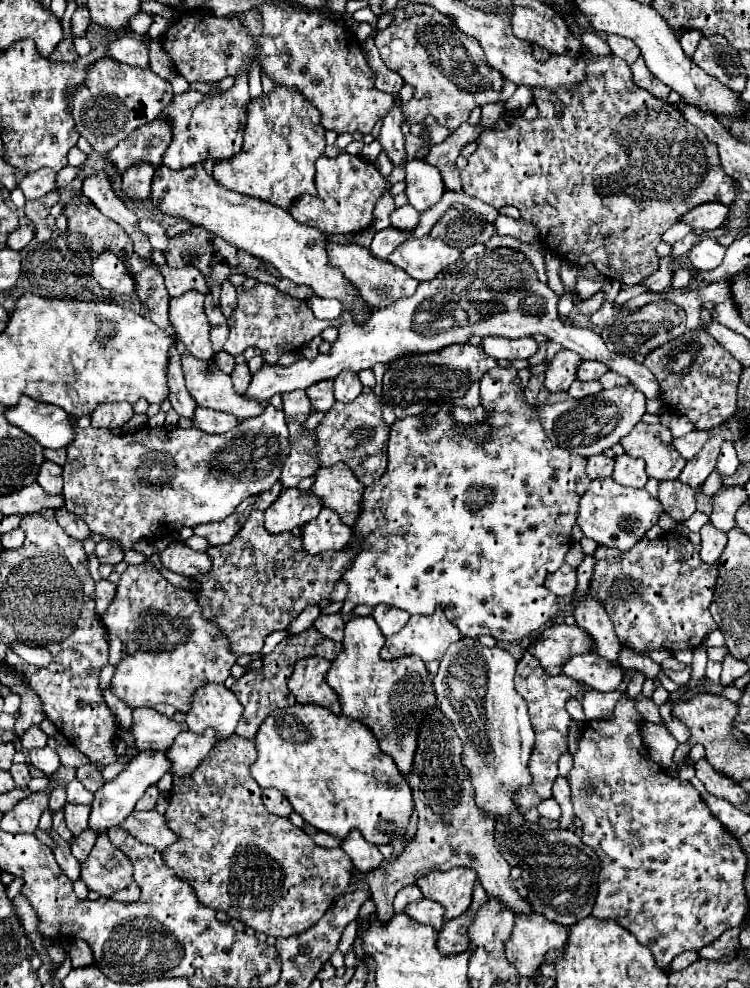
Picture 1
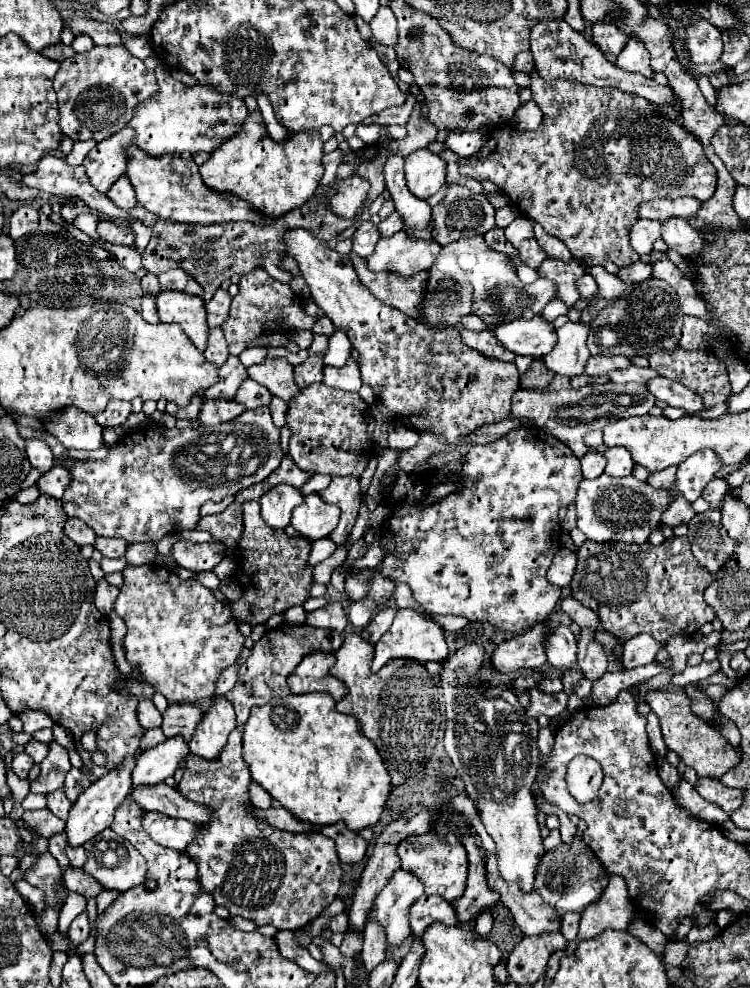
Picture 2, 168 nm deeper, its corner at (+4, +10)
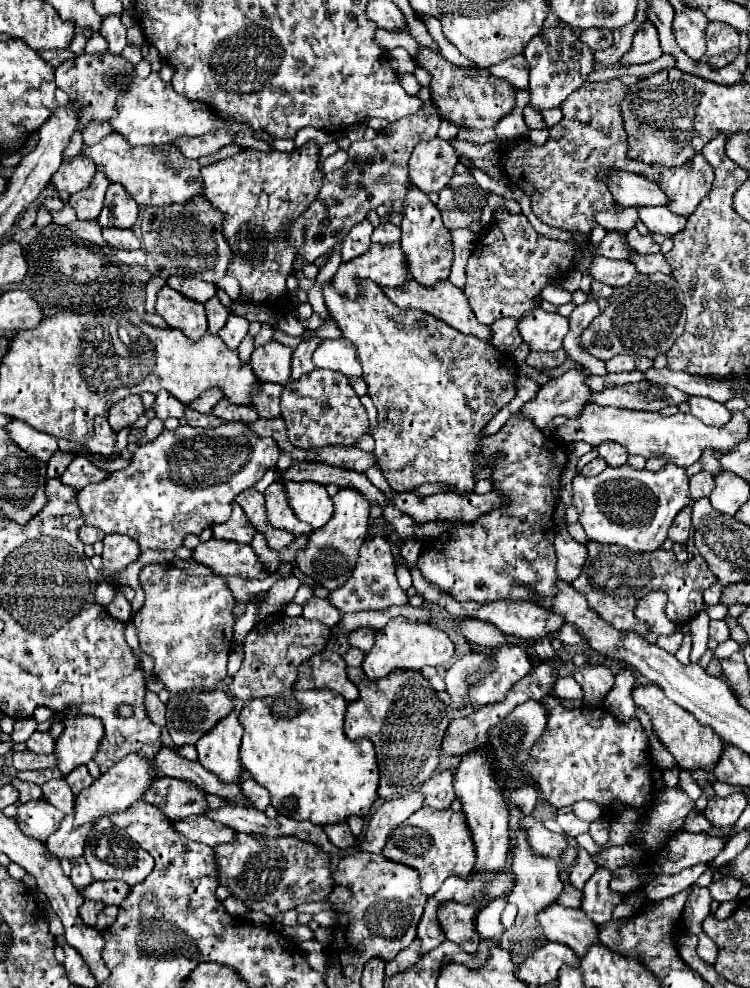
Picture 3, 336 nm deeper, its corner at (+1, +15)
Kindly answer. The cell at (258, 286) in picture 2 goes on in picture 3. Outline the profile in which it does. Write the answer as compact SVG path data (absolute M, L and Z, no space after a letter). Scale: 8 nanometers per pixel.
M308 143L292 153L246 149L200 169L202 195L224 215L222 233L232 249L228 275L238 279L242 295L252 297L252 303L273 299L275 305L284 295L284 307L288 306L286 277L296 257L296 249L288 243L288 231L290 223L308 209L320 191L322 173L318 161L318 145Z

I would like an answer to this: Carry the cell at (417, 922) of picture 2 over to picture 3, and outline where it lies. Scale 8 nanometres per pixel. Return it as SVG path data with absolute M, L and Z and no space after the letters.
M448 901L440 907L440 925L448 941L458 943L470 955L478 951L480 935L476 931L476 909Z

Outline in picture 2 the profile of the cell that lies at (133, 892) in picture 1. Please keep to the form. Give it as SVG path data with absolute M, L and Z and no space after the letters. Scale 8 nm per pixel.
M101 890L101 894L97 896L97 910L103 912L121 892L119 890Z

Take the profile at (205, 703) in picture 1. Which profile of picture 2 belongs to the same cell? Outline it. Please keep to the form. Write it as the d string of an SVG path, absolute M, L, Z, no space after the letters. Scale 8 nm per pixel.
M215 696L209 710L199 720L193 738L189 740L189 750L203 758L217 758L219 750L225 746L229 732L235 728L235 710L225 696Z

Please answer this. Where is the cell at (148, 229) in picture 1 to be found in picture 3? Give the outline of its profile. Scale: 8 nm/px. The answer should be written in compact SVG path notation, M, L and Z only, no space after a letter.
M78 155L68 161L68 165L60 165L60 169L52 177L52 183L56 185L56 191L78 193L90 187L94 173L96 167L92 165L92 161L88 161L88 157L84 155Z

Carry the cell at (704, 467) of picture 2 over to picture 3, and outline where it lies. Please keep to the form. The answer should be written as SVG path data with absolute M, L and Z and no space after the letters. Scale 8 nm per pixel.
M630 465L606 467L596 477L574 477L572 505L578 509L578 521L588 541L620 545L630 551L654 551L666 541L674 517L690 503L688 477L676 465L664 465L660 471L636 471Z

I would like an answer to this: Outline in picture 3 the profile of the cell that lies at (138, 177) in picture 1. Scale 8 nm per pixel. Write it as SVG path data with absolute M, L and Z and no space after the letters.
M112 183L106 191L106 201L104 201L104 209L98 217L98 225L100 227L118 227L118 229L128 229L136 223L138 217L138 205L136 201L132 201L132 197L128 197L126 189L122 185Z

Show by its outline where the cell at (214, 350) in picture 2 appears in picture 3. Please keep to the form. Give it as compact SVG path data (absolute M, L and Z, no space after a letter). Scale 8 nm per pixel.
M232 313L232 315L228 317L228 321L226 321L226 325L220 329L218 335L224 339L224 343L226 343L228 347L236 349L236 347L240 345L240 341L244 339L244 335L248 333L246 325L250 325L250 323L246 323L244 317L238 317L238 315Z

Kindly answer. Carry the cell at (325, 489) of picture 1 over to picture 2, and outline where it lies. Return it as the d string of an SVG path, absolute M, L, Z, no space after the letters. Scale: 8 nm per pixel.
M333 476L331 478L331 484L319 492L319 496L325 500L325 502L331 502L331 504L337 504L341 508L341 520L337 524L337 528L333 530L331 534L331 540L337 542L337 544L343 544L349 534L351 534L351 528L357 520L357 514L359 514L359 508L361 508L361 486L359 486L359 480L357 478L341 478L341 476Z

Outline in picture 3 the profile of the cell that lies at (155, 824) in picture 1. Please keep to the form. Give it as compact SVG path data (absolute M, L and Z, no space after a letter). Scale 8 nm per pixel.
M186 817L176 823L176 831L192 841L204 843L208 847L218 847L222 843L232 843L236 839L236 829L220 825L208 817Z

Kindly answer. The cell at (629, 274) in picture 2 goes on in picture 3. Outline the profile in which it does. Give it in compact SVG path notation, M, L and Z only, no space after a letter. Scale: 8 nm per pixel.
M594 257L592 265L588 267L588 275L594 281L606 283L610 287L624 287L638 277L636 267L630 265L630 261L614 261L606 257Z

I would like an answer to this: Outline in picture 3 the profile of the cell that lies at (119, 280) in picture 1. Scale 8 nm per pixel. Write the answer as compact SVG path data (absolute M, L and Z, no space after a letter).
M62 207L60 211L48 211L48 213L52 215L52 221L58 223L58 225L68 225L68 223L72 223L76 219L76 215L68 207Z

